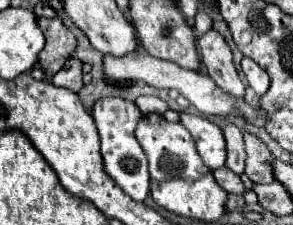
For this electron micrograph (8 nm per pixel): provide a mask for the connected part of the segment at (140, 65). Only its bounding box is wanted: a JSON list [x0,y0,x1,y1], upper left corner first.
[102,51,266,127]

